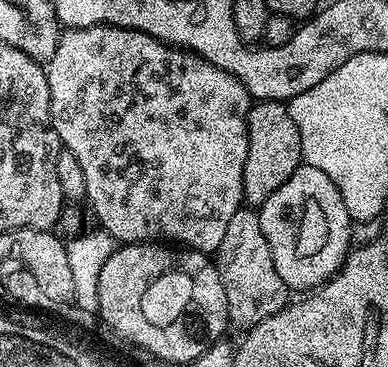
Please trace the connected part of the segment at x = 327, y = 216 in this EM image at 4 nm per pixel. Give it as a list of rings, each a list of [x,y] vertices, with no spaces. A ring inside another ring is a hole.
[[[324,171],[293,173],[257,210],[276,272],[291,291],[313,291],[338,274],[352,248],[352,222],[344,199]]]

